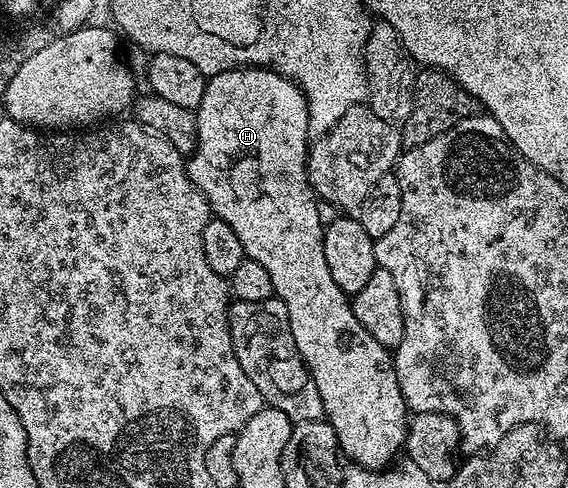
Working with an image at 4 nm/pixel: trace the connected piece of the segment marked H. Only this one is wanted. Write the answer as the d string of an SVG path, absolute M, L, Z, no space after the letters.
M240 67L237 69L226 69L217 75L207 78L205 95L201 95L199 108L194 110L195 126L197 127L197 139L195 140L195 151L186 158L187 174L197 188L203 192L205 199L211 205L211 212L214 216L220 217L229 227L233 227L233 232L237 234L237 239L241 239L241 247L246 260L261 263L265 271L269 271L269 279L273 279L275 297L282 301L287 307L287 318L293 331L293 339L297 343L297 351L303 357L303 362L307 364L307 370L311 372L313 383L317 383L317 391L321 391L321 403L323 404L323 415L326 421L333 427L333 431L339 440L339 448L342 456L348 462L354 463L360 469L374 469L383 471L392 464L395 452L404 448L407 440L407 423L409 420L409 410L405 399L401 395L401 387L397 383L395 374L395 363L392 354L361 323L357 323L357 315L353 315L348 294L333 283L333 275L329 275L329 266L325 263L325 247L323 246L323 231L325 228L324 218L319 218L320 202L311 189L311 184L307 178L307 151L309 148L309 111L307 110L307 100L299 89L299 86L287 77L282 77L279 73L274 73L271 69L262 67Z

